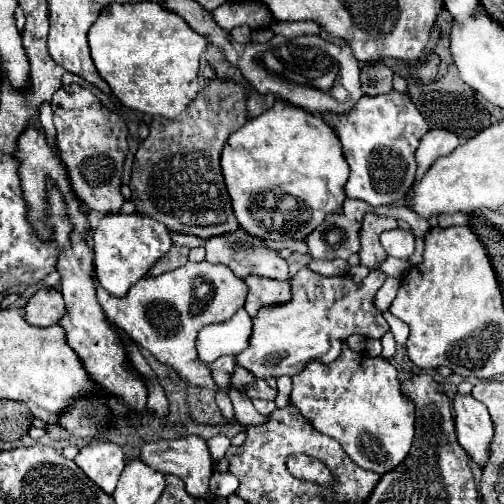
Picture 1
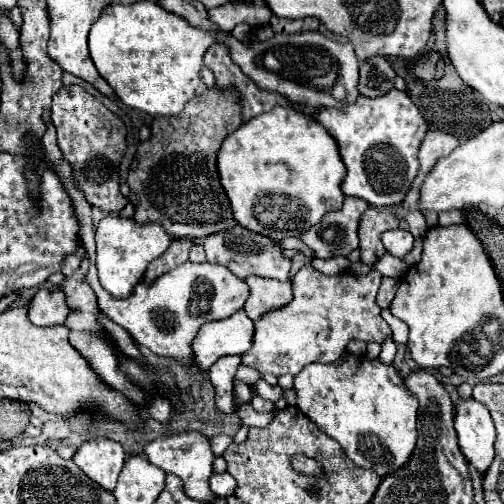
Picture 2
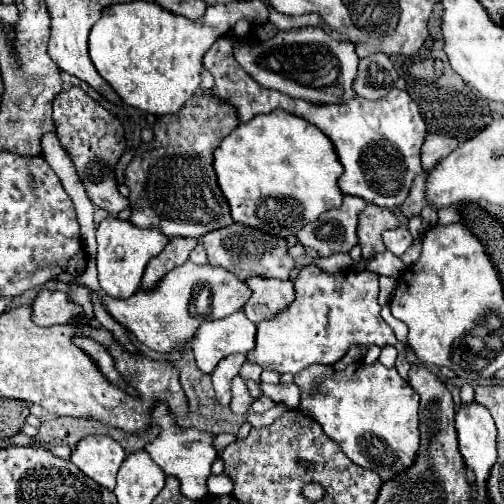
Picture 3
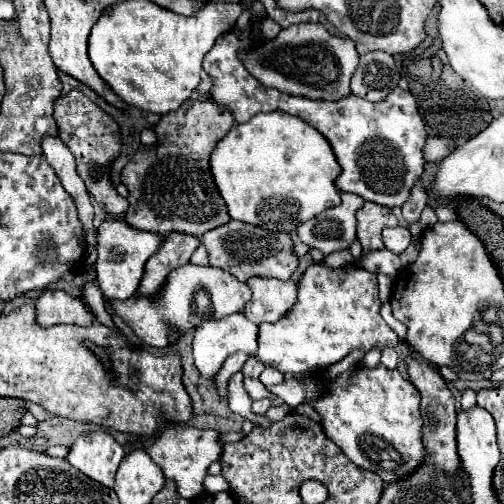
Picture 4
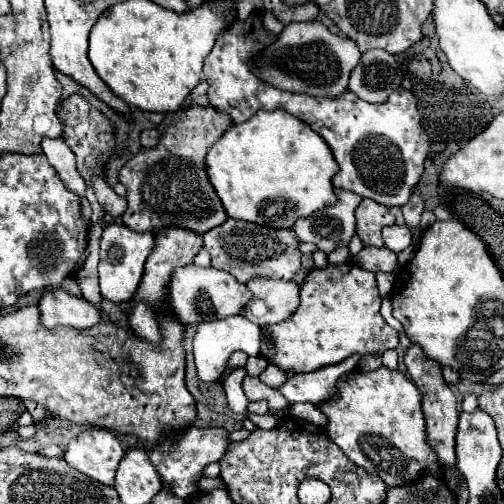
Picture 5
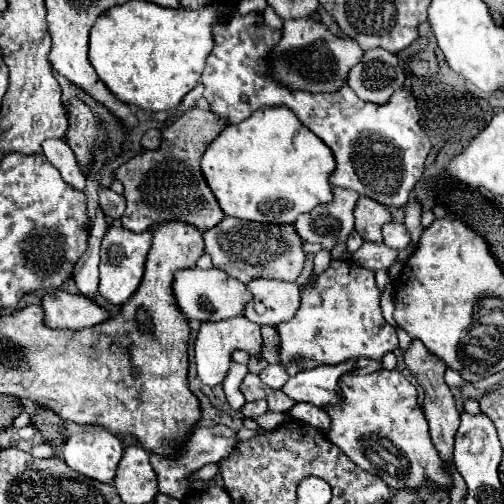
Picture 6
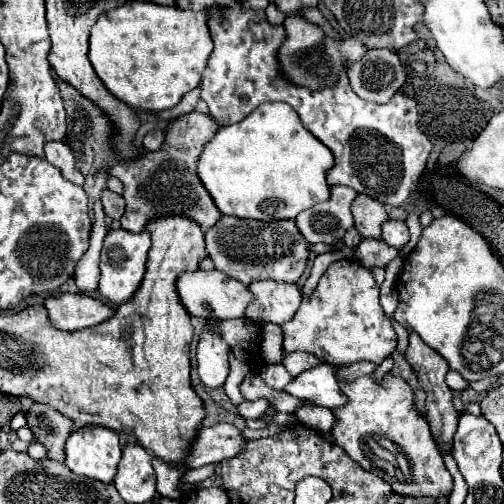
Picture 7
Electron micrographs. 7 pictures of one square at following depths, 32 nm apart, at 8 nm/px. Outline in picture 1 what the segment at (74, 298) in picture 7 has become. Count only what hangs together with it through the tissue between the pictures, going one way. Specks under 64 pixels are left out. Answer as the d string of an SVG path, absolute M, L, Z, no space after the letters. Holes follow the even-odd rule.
M40 288L26 304L26 322L32 326L52 326L64 314L64 300L56 288Z

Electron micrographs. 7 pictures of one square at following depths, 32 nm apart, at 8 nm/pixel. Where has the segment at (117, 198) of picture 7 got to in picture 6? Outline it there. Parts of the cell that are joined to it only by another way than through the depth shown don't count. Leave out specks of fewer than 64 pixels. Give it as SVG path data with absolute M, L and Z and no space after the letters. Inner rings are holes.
M100 186L100 188L98 188L98 198L100 198L100 206L112 212L110 218L120 218L120 216L124 214L124 210L126 210L126 200L124 200L124 196L118 196L116 192L112 192L112 190L106 188L106 186Z

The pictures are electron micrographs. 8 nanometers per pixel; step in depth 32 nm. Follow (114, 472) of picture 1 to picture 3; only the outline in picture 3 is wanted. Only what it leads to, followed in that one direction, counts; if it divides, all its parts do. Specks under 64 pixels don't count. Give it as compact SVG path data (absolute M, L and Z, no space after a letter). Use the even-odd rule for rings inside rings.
M88 436L74 448L70 460L94 482L114 490L116 474L126 454L122 446L108 436Z

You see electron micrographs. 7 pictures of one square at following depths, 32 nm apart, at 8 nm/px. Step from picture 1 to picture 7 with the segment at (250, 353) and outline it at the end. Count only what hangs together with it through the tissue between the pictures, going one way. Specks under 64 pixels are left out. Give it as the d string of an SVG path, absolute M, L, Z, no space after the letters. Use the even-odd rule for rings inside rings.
M348 260L332 262L322 274L316 290L302 298L296 316L280 328L284 336L284 354L306 352L334 366L354 364L360 360L382 364L398 344L392 322L382 312L380 290L372 272Z

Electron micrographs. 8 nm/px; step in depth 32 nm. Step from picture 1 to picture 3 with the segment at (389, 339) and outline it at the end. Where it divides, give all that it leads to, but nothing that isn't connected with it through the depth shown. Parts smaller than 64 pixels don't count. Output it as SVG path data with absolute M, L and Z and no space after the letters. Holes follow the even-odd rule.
M386 345L382 348L379 362L381 362L386 367L394 367L395 366L395 360L397 358L397 350L393 345Z

